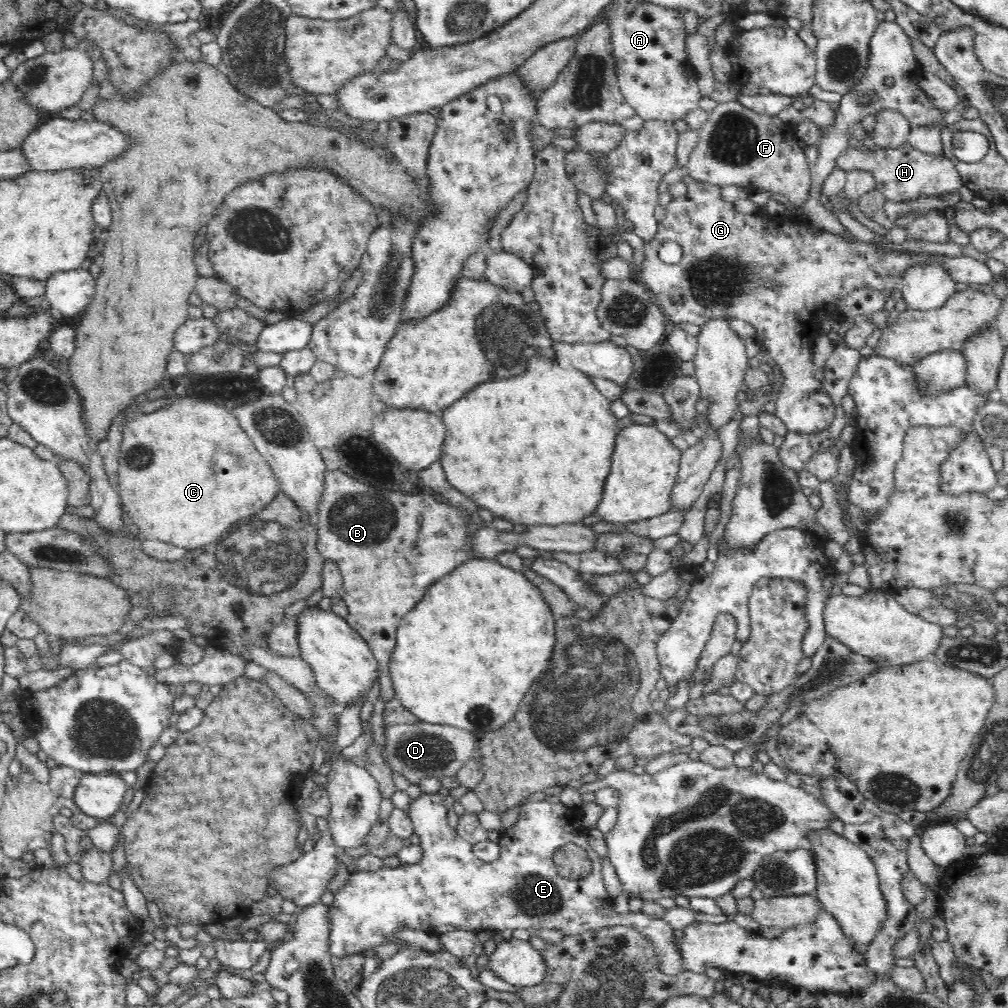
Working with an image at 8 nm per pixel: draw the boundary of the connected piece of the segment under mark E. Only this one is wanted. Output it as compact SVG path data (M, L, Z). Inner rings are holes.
M438 792L435 794L422 793L418 798L414 800L412 799L409 806L407 814L409 815L410 821L413 823L415 834L418 835L421 840L420 846L423 849L423 858L421 862L418 862L418 864L412 864L411 866L406 865L394 869L385 867L381 870L378 870L377 872L354 873L350 876L350 878L348 878L346 886L344 886L342 890L338 890L338 892L334 895L334 900L330 906L330 913L333 921L330 934L330 953L332 953L332 956L350 956L350 954L362 953L364 951L374 949L376 946L381 945L388 940L392 940L392 934L394 934L394 932L396 932L400 926L408 926L413 930L421 930L436 936L440 936L442 934L446 934L446 932L451 932L454 930L480 932L480 928L488 928L488 933L499 933L504 930L527 930L531 933L537 933L540 930L556 930L556 933L562 934L563 937L578 937L579 935L589 933L590 931L623 925L634 928L634 930L638 932L638 935L642 935L646 941L650 941L650 944L656 953L657 961L659 962L658 970L662 975L665 974L666 976L680 976L680 974L684 974L686 972L687 968L685 962L682 959L682 953L680 954L680 948L678 948L678 944L676 944L676 932L674 932L675 929L671 928L666 920L646 916L646 914L642 914L642 912L633 913L630 911L614 911L614 908L612 907L612 899L610 899L610 896L608 896L608 890L606 890L606 887L604 887L605 885L602 876L602 858L596 852L594 852L594 850L592 850L590 847L590 844L588 844L588 830L583 826L579 810L568 808L568 806L564 806L561 801L558 802L558 804L552 804L552 802L546 802L546 800L540 800L537 802L534 801L530 802L529 804L524 804L524 806L522 806L518 821L510 828L503 830L500 834L500 858L498 858L498 860L494 860L494 862L484 862L484 860L480 860L480 858L476 858L476 856L474 856L474 852L472 852L473 845L469 844L467 840L464 840L458 836L456 827L454 825L452 812L445 807L444 801L444 796L441 796ZM569 842L573 842L586 851L588 857L590 858L591 864L593 865L590 874L588 876L579 878L578 880L560 876L556 871L556 867L554 867L554 862L552 861L554 852L556 852L560 846L564 846L564 844L568 844Z

